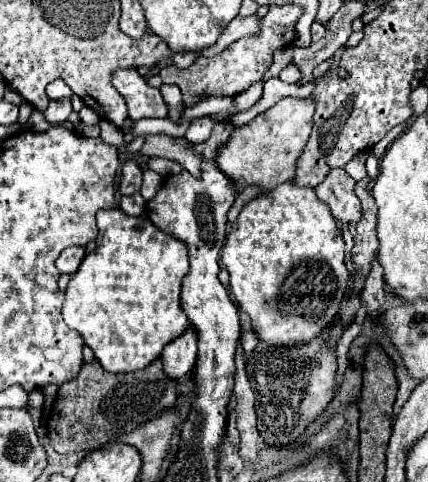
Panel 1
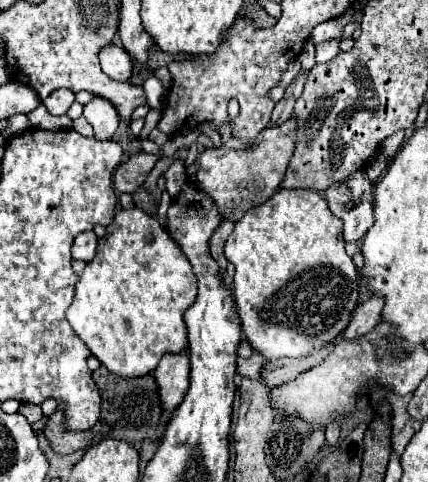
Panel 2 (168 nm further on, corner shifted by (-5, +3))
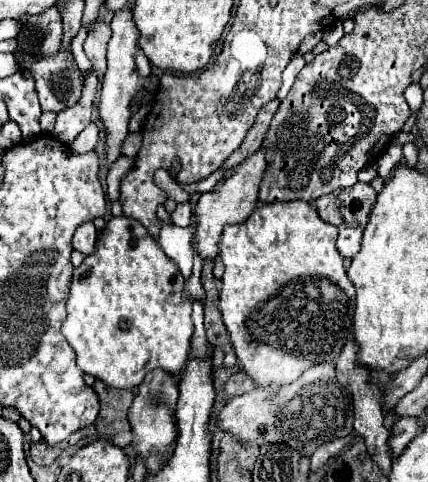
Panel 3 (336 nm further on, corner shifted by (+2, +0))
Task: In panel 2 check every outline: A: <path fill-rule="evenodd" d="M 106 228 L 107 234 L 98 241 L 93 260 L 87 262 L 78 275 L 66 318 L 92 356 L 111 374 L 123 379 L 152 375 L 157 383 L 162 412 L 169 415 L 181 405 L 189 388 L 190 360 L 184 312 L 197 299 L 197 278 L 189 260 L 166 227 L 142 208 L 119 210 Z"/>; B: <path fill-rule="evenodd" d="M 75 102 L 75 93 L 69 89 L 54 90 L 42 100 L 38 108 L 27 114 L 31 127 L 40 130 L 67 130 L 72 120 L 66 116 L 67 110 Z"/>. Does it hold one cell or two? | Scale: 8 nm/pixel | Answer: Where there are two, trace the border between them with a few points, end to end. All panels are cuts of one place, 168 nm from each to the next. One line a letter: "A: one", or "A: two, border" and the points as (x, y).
A: two, border (186, 350), (178, 353), (165, 353), (158, 361), (152, 374)
B: two, border (42, 103), (51, 113), (64, 115)

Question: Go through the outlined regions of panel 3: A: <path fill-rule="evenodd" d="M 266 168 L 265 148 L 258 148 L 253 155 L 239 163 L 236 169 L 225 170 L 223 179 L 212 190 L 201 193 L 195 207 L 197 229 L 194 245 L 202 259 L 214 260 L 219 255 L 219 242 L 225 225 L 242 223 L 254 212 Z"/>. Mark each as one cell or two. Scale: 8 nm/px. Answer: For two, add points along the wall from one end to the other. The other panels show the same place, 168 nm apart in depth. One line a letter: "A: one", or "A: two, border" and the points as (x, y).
A: one

